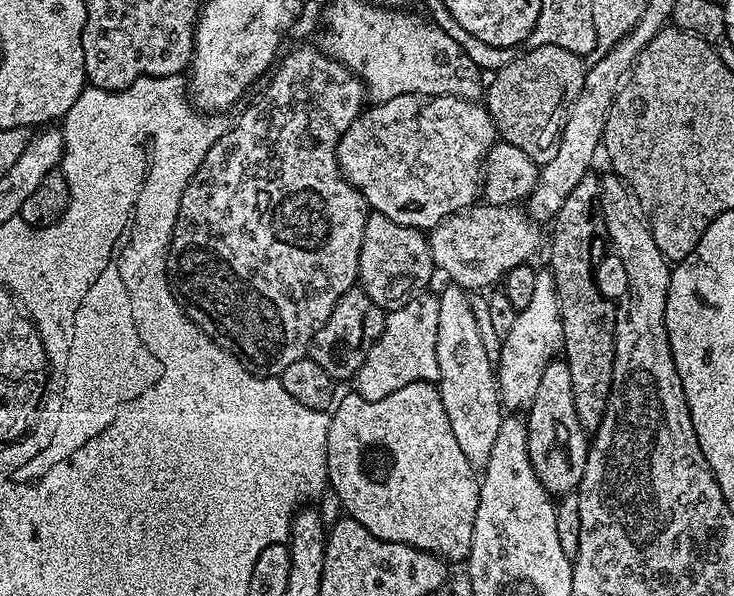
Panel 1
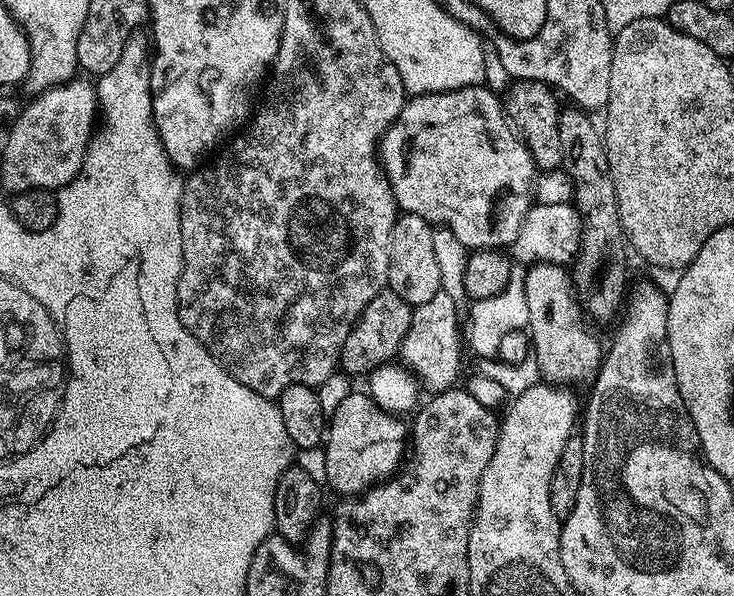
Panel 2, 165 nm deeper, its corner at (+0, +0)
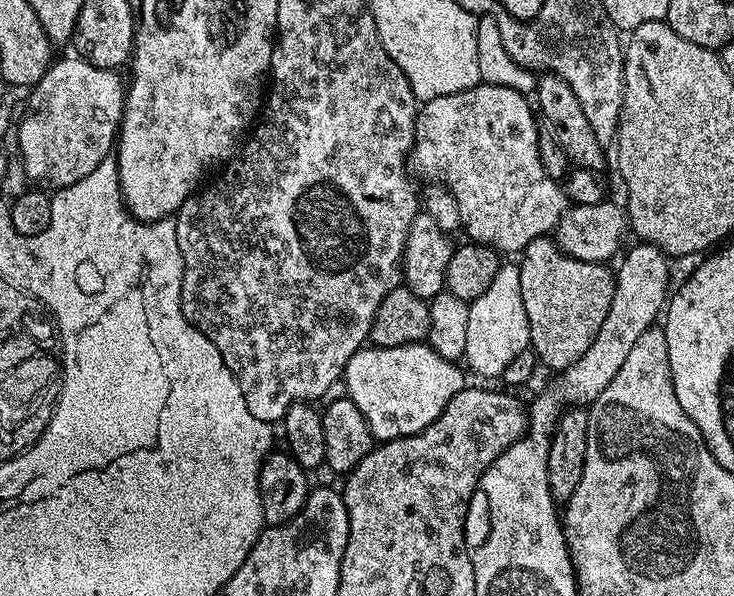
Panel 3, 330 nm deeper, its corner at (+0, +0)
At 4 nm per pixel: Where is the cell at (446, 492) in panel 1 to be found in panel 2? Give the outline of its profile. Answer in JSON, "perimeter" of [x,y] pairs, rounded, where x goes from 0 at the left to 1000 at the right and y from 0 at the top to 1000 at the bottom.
{"perimeter":[[[490,654],[490,658],[480,658],[475,664],[466,666],[463,680],[454,691],[451,686],[450,703],[444,711],[444,743],[439,752],[443,799],[440,799],[440,804],[444,812],[444,804],[447,804],[447,812],[455,824],[469,826],[463,829],[480,836],[530,804],[544,787],[540,784],[544,782],[545,770],[553,765],[553,740],[559,732],[553,711],[549,711],[545,705],[549,703],[544,696],[529,691],[525,685],[518,685],[500,656]]]}

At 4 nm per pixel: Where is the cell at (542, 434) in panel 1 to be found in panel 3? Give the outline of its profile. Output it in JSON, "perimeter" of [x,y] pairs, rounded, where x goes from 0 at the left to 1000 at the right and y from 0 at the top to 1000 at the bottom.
{"perimeter":[[[736,396],[714,414],[707,431],[708,465],[711,466],[711,513],[717,513],[717,534],[722,547],[719,576],[729,591],[732,606],[747,617],[767,621],[782,614],[798,587],[809,574],[815,554],[820,554],[820,540],[826,540],[826,527],[831,520],[831,507],[837,500],[839,473],[832,455],[827,456],[823,443],[811,443],[774,430],[763,419],[747,396]]]}

